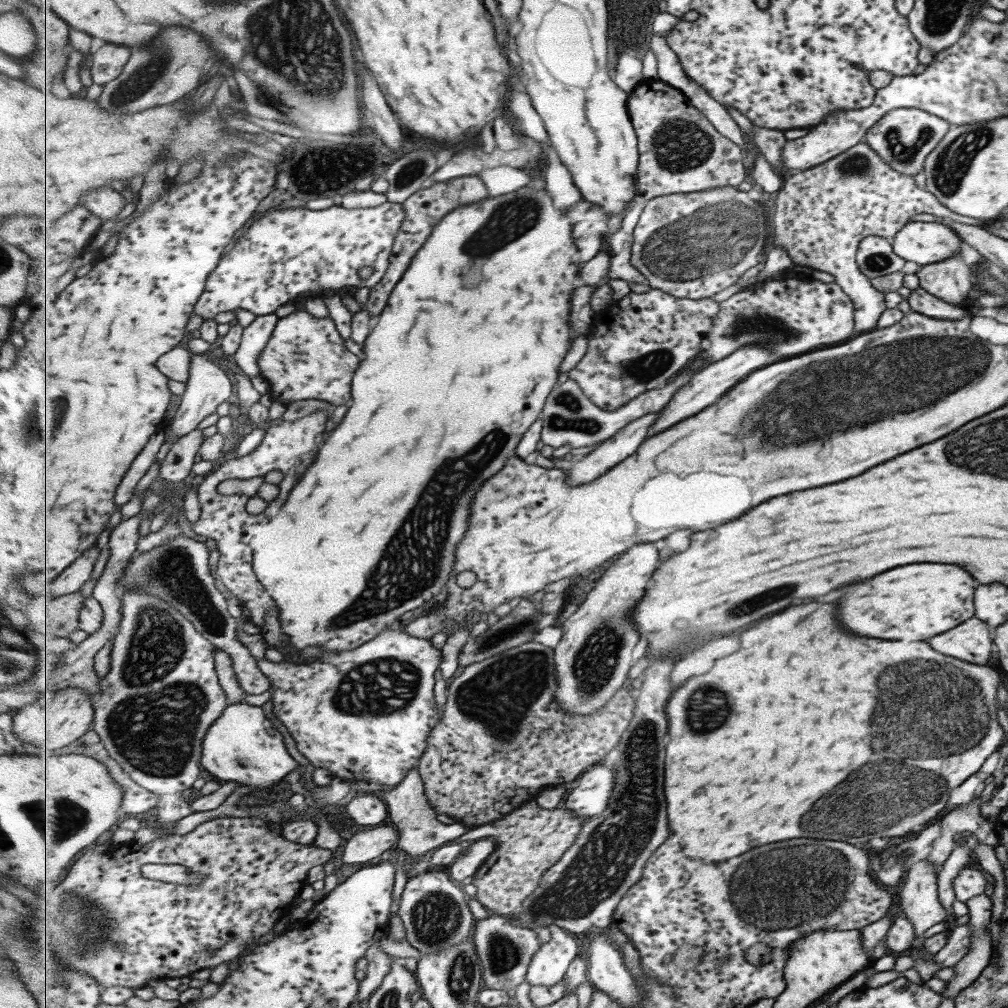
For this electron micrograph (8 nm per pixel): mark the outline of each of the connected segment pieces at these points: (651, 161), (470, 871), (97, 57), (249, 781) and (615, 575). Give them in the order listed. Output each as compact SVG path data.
M661 78L647 79L630 92L628 106L640 150L638 186L637 194L625 213L621 214L621 229L607 240L610 254L621 252L621 245L626 238L633 242L637 222L652 198L736 187L743 184L747 176L743 166L742 146L721 134L706 114L678 87Z
M481 839L473 842L467 852L457 858L455 863L451 865L451 878L458 884L461 884L465 878L475 878L479 869L483 867L483 864L495 852L495 849L495 841Z
M106 43L93 54L92 80L104 85L115 80L130 61L132 49L113 43Z
M245 702L229 705L211 725L203 741L203 766L224 782L234 781L264 791L281 782L293 770L301 769L299 762L287 752L283 734L265 718L263 708Z
M652 542L635 545L629 549L613 566L605 572L605 576L597 582L597 588L589 594L587 602L575 611L575 614L563 624L564 635L555 649L555 660L558 673L558 704L572 714L595 714L615 696L619 689L628 686L629 668L634 664L633 652L639 642L639 632L631 622L631 612L647 594L649 584L658 569L659 549Z

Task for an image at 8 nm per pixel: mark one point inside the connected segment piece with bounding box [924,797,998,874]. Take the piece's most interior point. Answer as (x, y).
(954, 823)

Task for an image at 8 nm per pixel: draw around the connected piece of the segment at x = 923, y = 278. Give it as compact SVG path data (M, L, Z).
M955 253L942 261L921 266L914 275L918 278L918 286L925 292L946 303L970 310L969 290L972 290L972 285L969 274L972 270L959 253Z

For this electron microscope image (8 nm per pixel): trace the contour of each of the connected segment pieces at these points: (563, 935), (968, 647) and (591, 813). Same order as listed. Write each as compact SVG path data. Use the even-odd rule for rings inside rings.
M556 924L547 926L550 940L539 947L525 981L531 986L555 986L566 977L571 963L579 956L579 946L571 932Z
M969 618L959 626L929 638L929 646L945 656L976 665L985 665L991 654L991 640L985 622Z
M598 763L578 779L578 784L568 794L563 809L569 810L577 818L591 819L599 816L610 806L615 785L614 766Z

